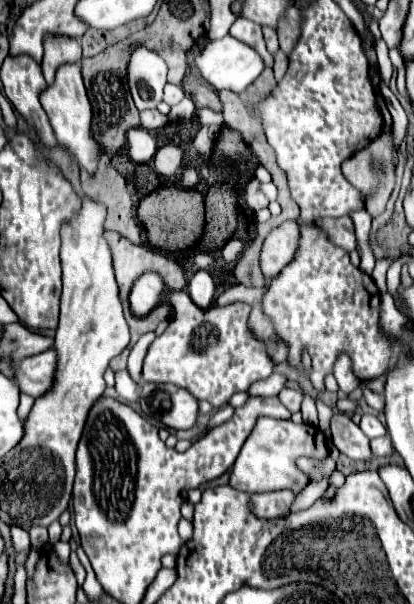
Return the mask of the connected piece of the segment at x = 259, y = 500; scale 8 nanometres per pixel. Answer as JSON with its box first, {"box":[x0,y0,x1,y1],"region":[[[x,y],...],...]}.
{"box":[250,490,296,518],"region":[[[280,490],[280,492],[266,492],[266,494],[252,494],[250,496],[250,512],[258,518],[278,518],[288,512],[290,502],[294,500],[296,494],[290,490]]]}

